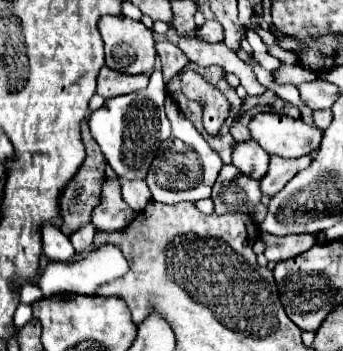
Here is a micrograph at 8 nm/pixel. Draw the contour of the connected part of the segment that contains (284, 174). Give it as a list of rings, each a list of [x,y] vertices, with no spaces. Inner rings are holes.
[[[270,156],[270,168],[268,168],[266,176],[260,180],[262,192],[268,194],[268,196],[278,194],[292,180],[292,176],[296,176],[300,170],[308,168],[310,162],[312,162],[310,156],[302,156],[302,158],[296,158],[296,160]]]

